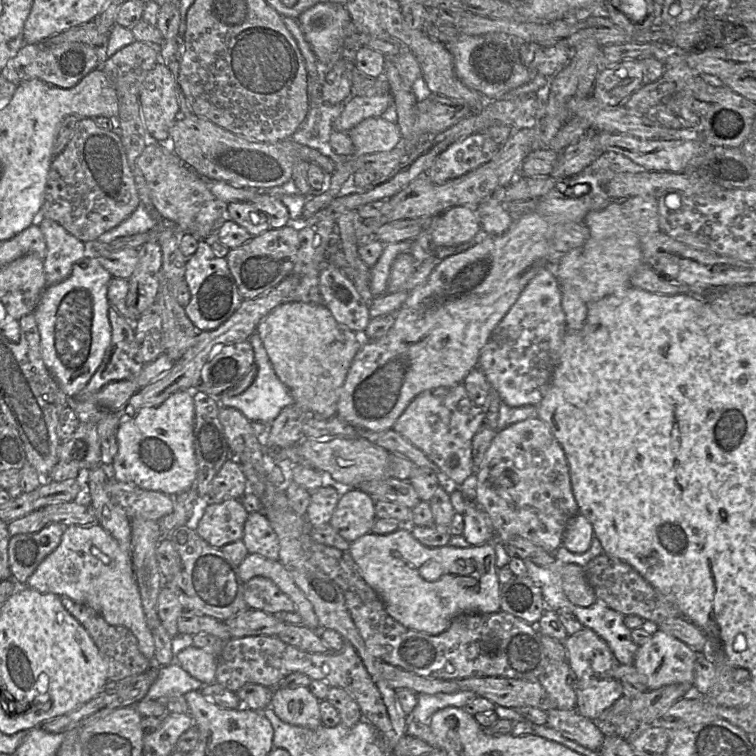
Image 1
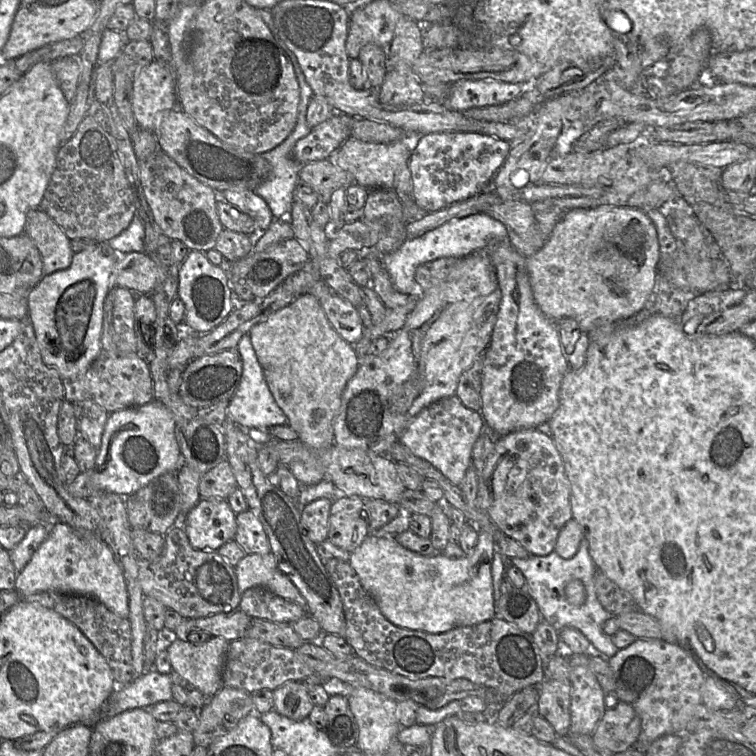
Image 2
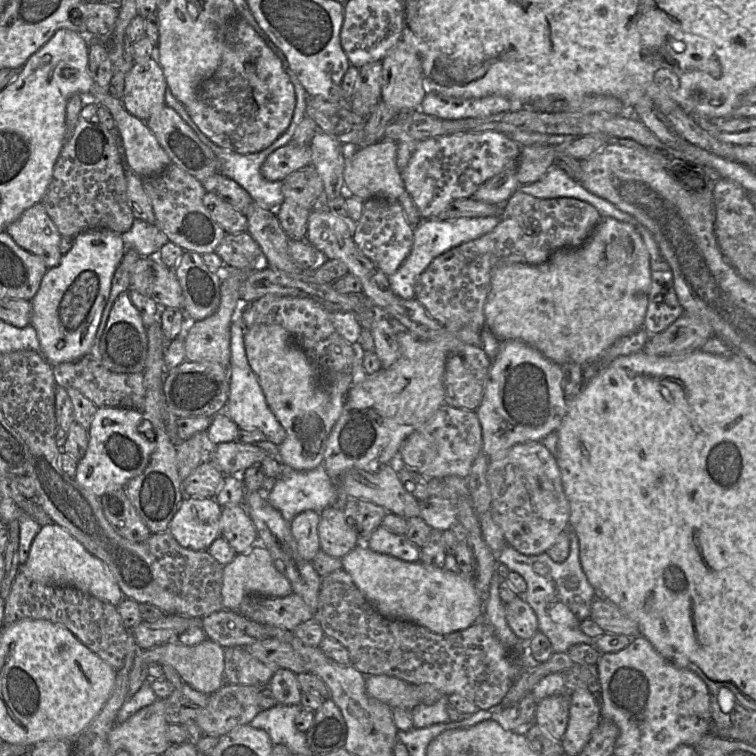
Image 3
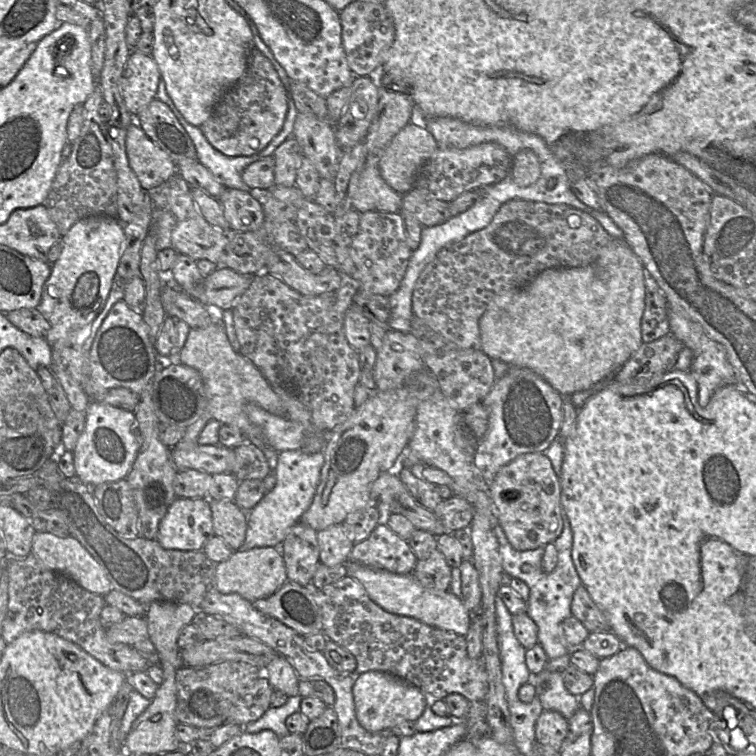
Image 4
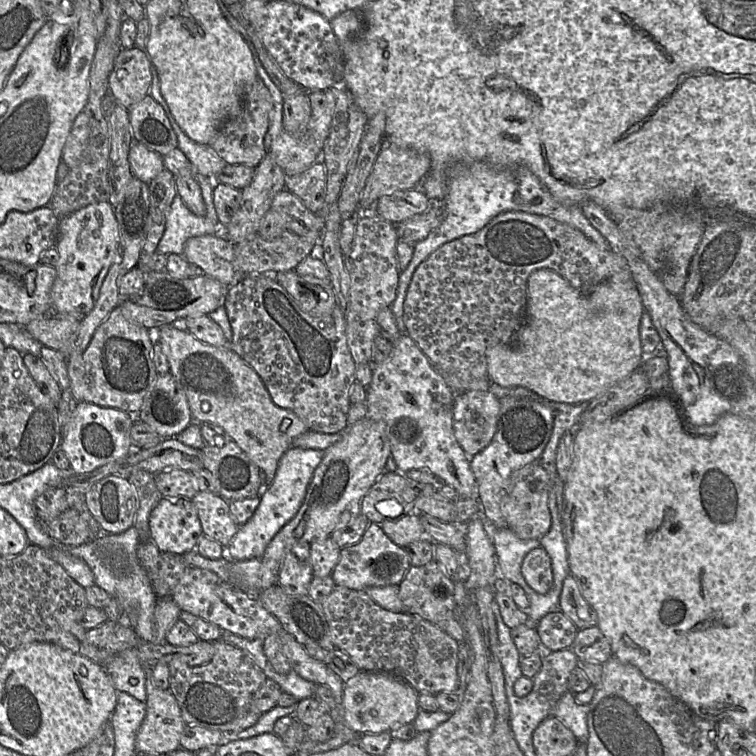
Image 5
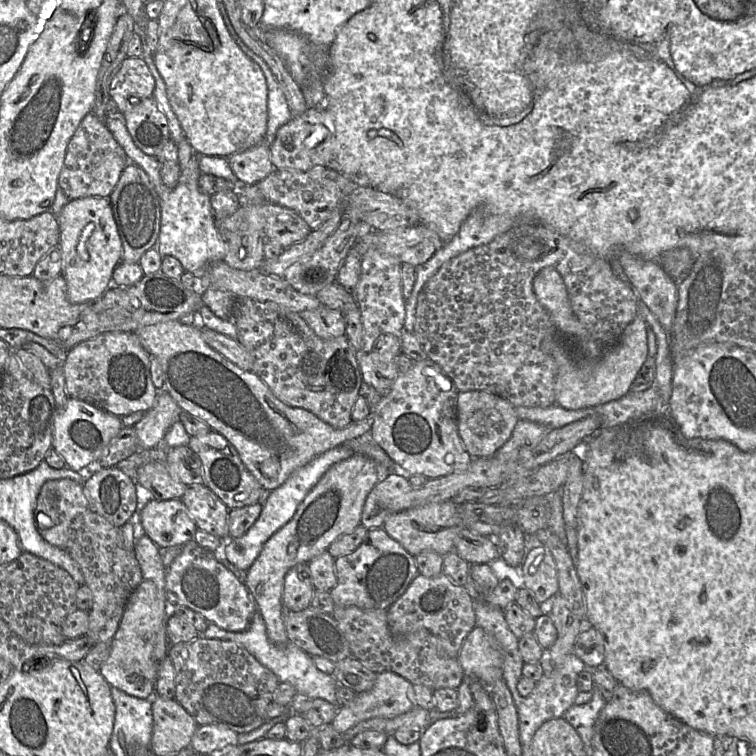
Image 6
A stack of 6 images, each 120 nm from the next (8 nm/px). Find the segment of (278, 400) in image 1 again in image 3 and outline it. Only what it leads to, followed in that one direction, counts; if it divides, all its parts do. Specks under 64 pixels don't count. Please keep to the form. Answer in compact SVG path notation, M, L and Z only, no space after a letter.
M239 310L233 313L230 324L230 393L227 402L219 413L229 417L240 429L246 431L260 430L266 436L267 441L279 446L285 439L285 430L270 410L257 377L249 366L244 348L244 331Z

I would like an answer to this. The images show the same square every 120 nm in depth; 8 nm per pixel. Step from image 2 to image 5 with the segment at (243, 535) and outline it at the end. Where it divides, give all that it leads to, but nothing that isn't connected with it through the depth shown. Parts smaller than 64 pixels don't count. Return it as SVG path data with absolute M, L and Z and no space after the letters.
M198 492L193 498L203 534L227 547L239 526L230 514L229 502L211 492Z

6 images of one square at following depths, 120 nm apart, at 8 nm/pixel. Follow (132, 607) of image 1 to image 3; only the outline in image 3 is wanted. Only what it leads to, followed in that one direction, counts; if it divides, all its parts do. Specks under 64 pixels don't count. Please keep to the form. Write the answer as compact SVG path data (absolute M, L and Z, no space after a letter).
M53 522L40 528L32 541L28 559L20 565L20 570L34 581L75 587L114 606L124 598L105 563L90 554L69 532Z

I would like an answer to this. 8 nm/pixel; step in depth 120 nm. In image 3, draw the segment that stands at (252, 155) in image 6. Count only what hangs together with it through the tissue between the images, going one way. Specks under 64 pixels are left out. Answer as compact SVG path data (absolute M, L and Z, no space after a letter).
M238 16L227 25L218 68L200 83L195 97L184 108L200 131L214 144L234 153L250 154L268 148L285 132L295 106L295 89L280 58L254 28Z

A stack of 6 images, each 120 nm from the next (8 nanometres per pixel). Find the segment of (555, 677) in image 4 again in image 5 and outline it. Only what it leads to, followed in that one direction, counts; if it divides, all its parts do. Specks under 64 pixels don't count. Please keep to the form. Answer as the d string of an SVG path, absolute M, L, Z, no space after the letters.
M568 690L558 700L551 716L557 717L569 728L579 743L586 743L588 739L587 717L589 710L589 705L577 703L573 692Z

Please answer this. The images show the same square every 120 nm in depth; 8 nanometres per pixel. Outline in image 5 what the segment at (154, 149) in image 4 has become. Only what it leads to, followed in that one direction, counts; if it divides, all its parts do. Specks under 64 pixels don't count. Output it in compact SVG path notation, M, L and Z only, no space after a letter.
M133 137L128 159L134 177L147 184L165 169L163 156L134 141Z

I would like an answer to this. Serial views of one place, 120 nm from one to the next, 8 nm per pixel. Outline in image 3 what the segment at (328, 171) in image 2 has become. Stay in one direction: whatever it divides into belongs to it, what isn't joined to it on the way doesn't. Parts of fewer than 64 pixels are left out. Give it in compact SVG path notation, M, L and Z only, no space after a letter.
M312 166L296 171L282 181L284 201L312 209L316 198L322 193L323 182Z

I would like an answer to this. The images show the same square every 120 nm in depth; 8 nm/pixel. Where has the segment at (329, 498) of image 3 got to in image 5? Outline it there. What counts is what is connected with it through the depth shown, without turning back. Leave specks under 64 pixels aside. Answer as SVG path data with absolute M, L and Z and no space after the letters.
M291 447L282 456L275 478L252 517L239 529L232 541L223 549L223 558L229 561L245 561L261 558L275 535L301 508L315 470L323 460L325 450Z

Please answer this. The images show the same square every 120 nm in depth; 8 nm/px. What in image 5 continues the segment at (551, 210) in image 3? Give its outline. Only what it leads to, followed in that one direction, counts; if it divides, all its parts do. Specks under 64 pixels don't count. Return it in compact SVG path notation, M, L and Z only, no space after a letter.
M505 211L500 213L480 231L444 244L433 252L416 269L404 301L403 320L406 326L406 334L415 341L421 351L428 357L433 367L443 377L454 394L461 394L467 391L488 391L490 389L491 382L488 374L486 352L489 348L495 345L510 344L513 341L525 317L528 278L532 272L542 268L555 271L567 280L574 289L585 295L591 293L598 284L611 278L613 275L617 273L626 273L629 270L626 260L621 255L610 250L608 245L607 248L600 247L587 238L581 231L568 224L558 222L547 216L523 211Z

